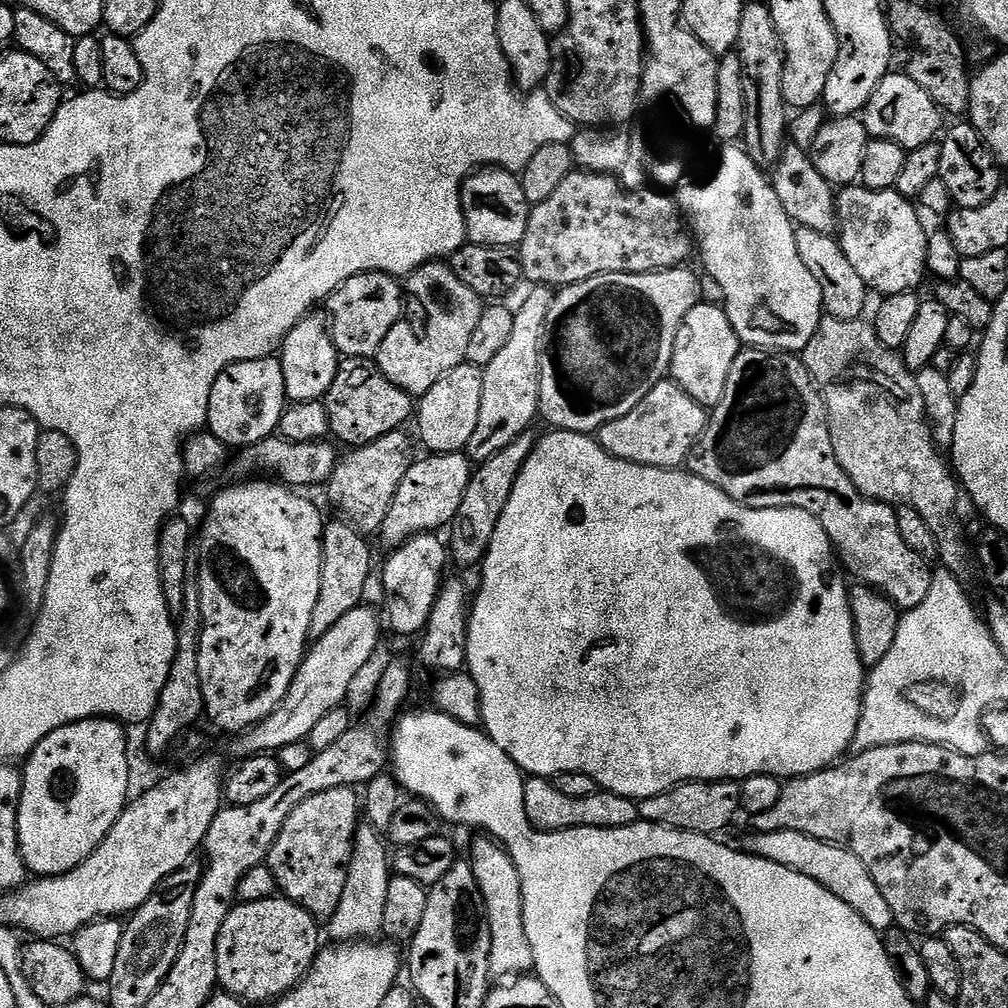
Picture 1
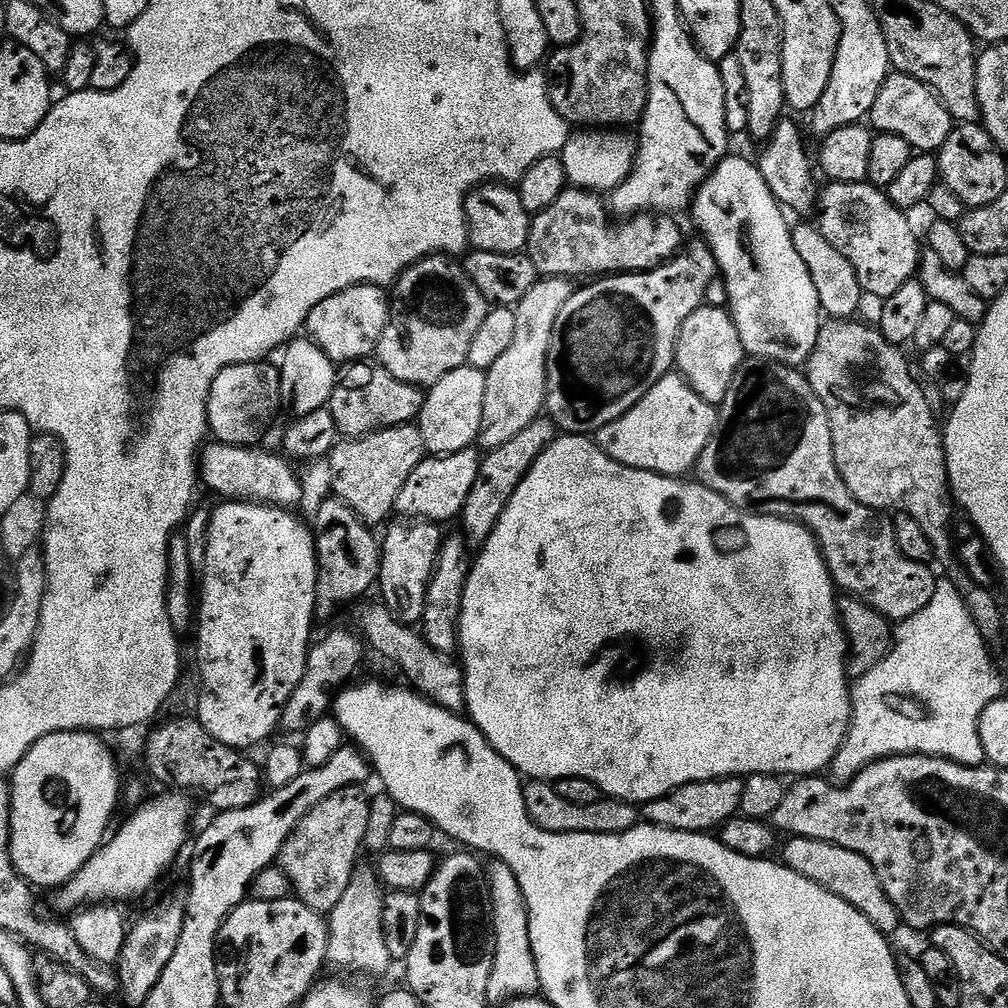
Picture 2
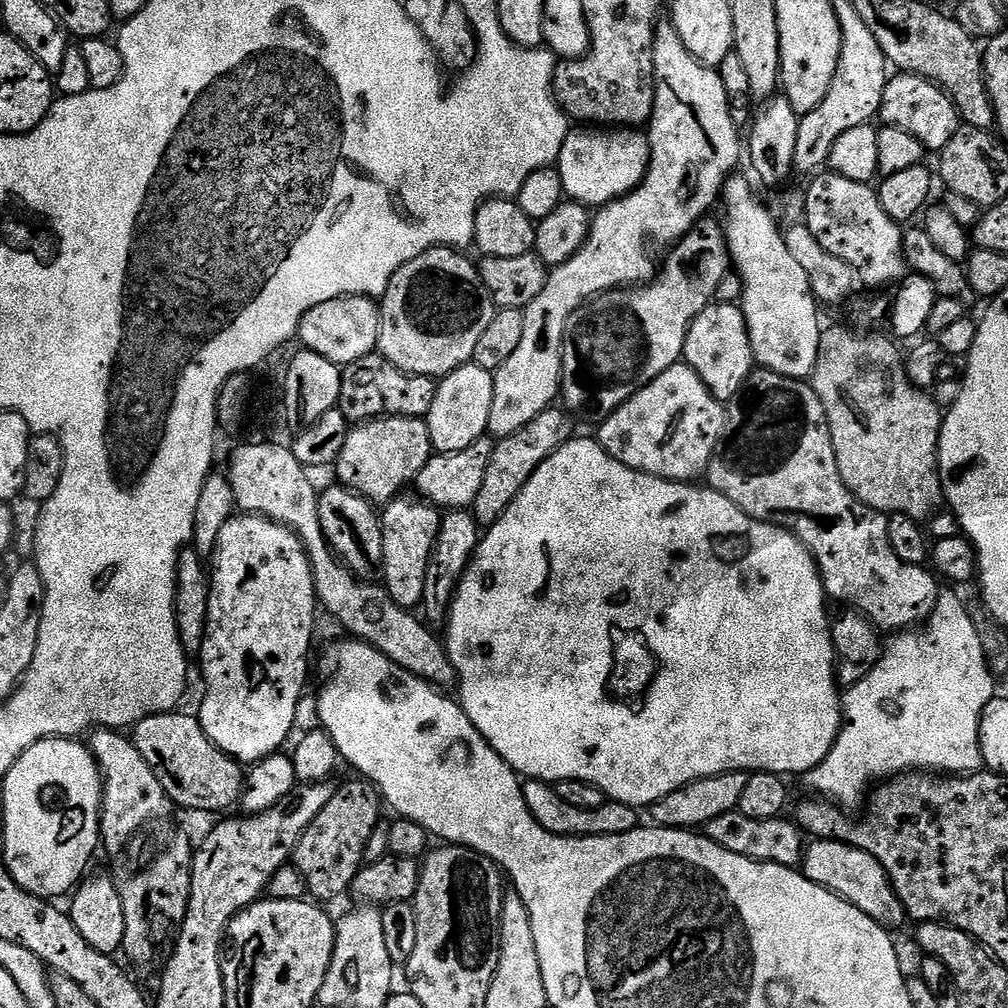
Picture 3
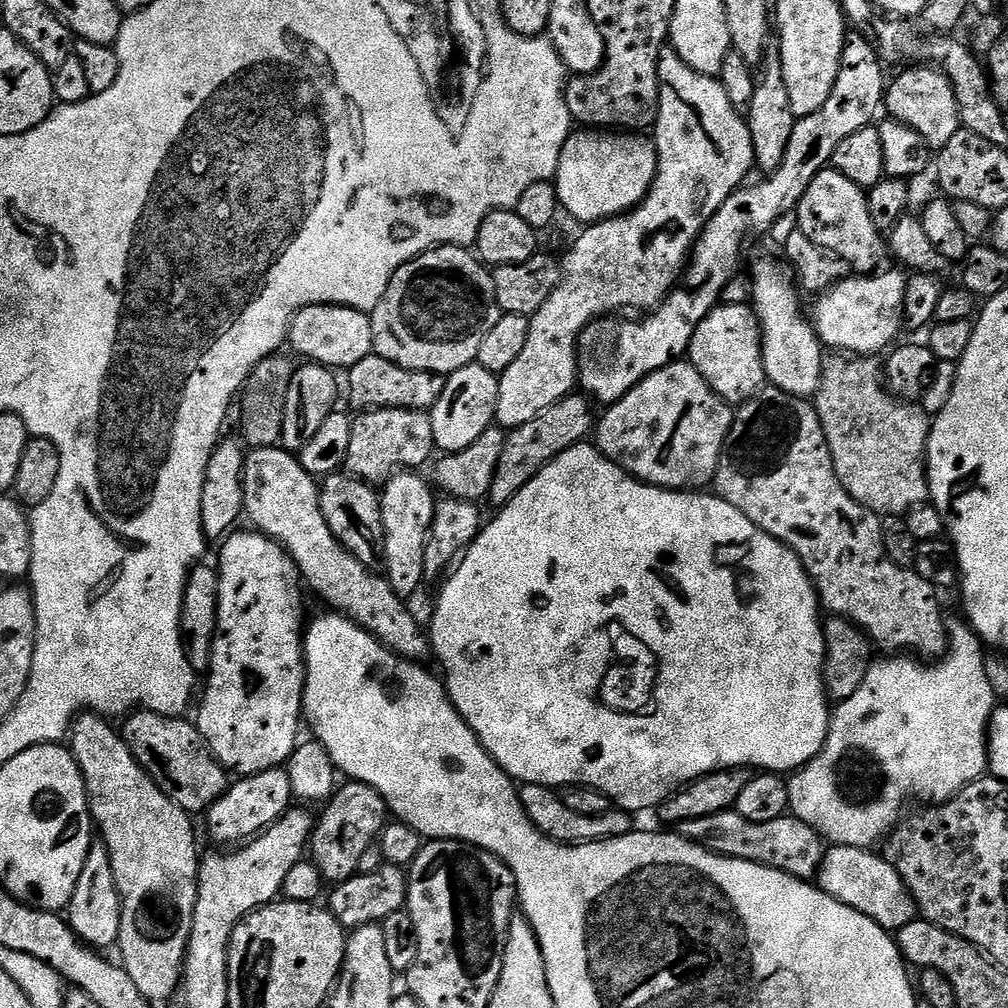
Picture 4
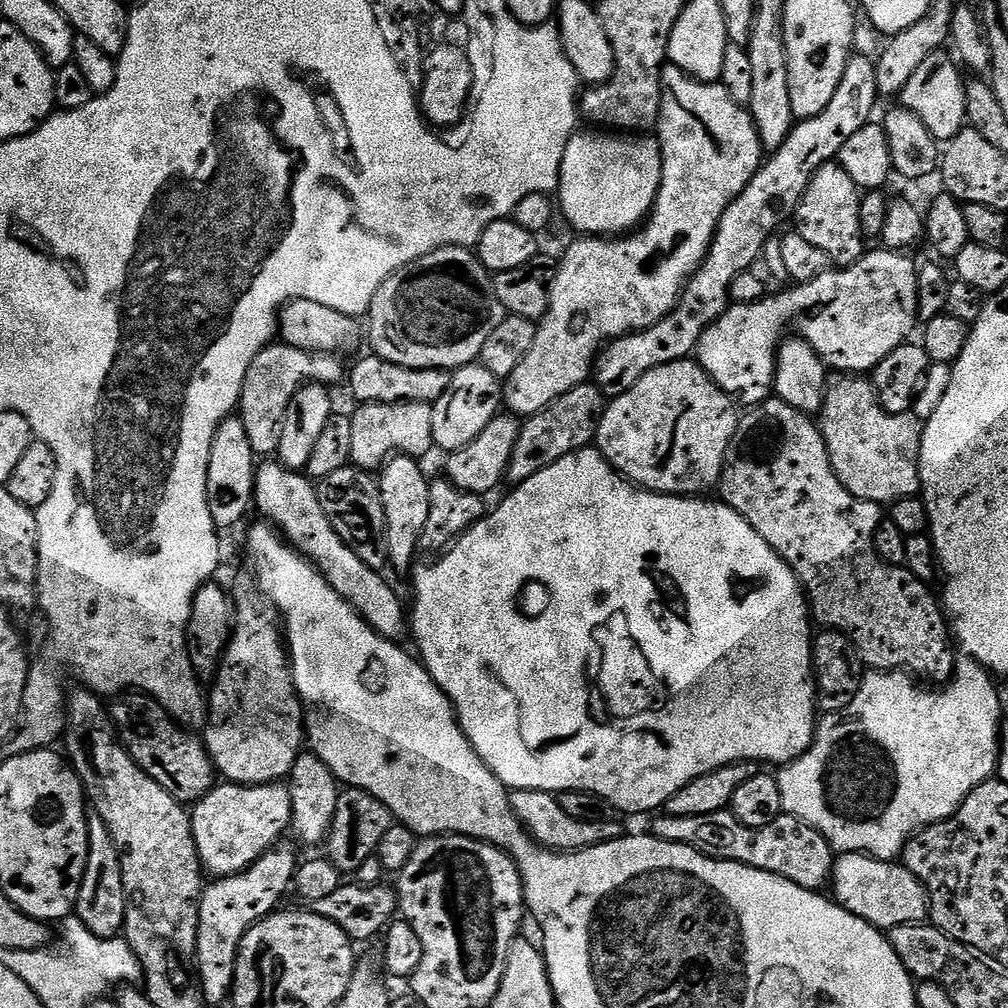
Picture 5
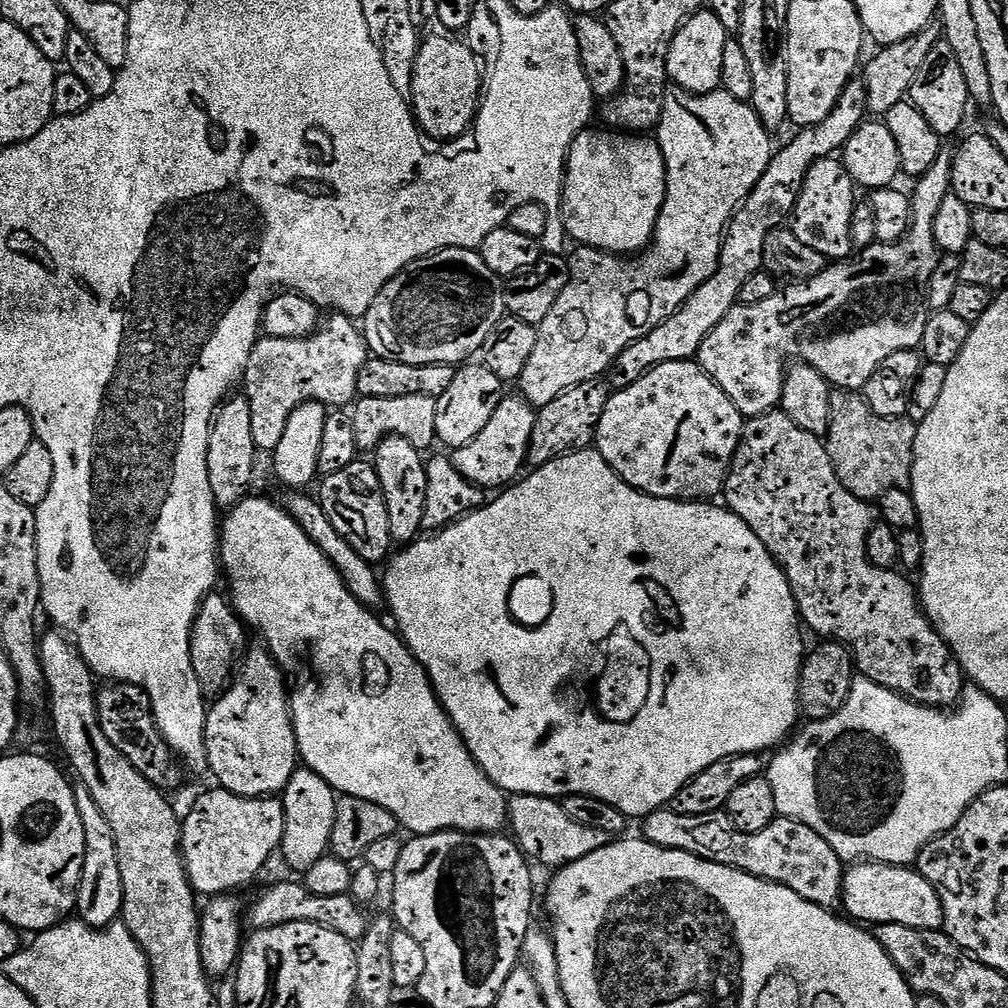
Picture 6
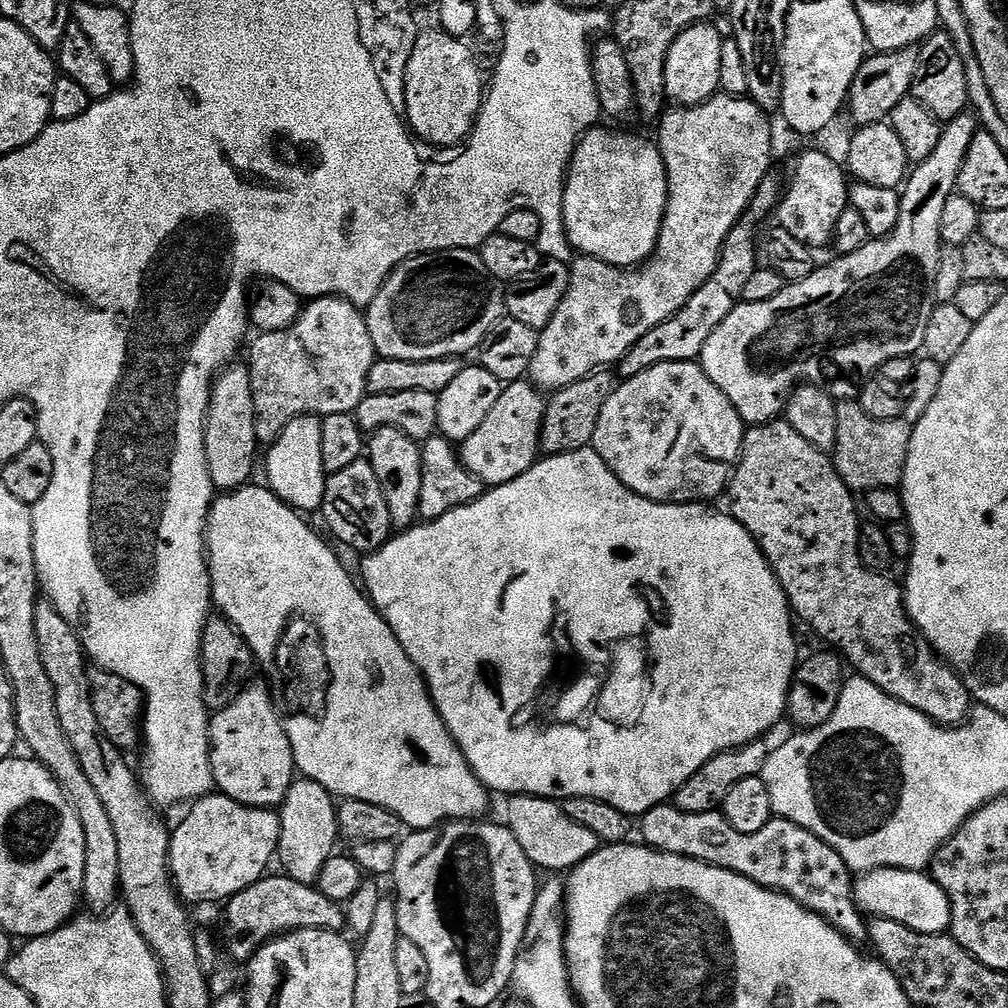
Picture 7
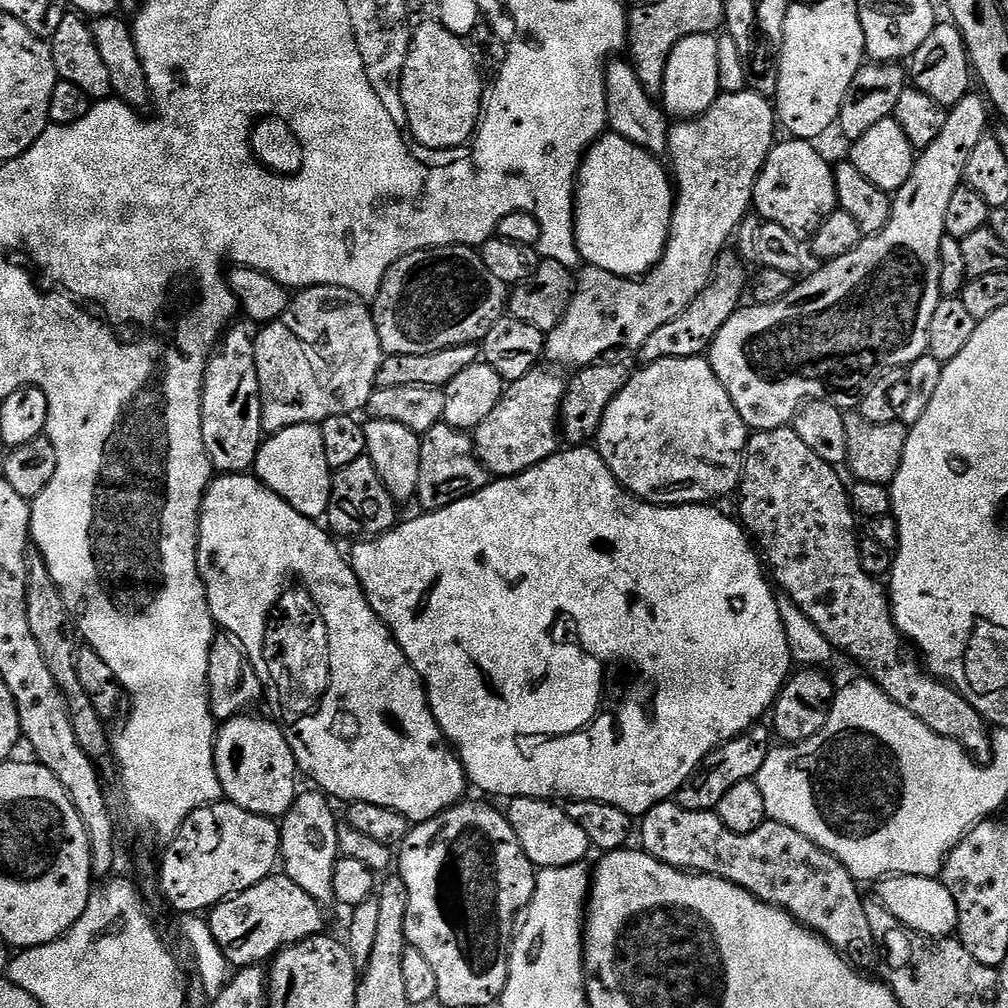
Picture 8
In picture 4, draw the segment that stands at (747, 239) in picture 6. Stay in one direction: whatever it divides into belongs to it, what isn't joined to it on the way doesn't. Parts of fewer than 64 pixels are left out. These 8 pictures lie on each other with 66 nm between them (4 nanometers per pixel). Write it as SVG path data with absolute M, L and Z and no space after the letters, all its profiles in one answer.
M860 34L854 36L853 40L851 37L844 45L834 90L830 90L830 98L826 98L822 110L814 110L814 114L797 119L781 165L767 173L761 184L756 184L753 188L741 186L734 194L730 194L730 198L726 198L726 202L722 202L714 218L706 222L706 226L696 239L696 245L686 261L678 286L668 293L668 297L658 307L651 309L650 314L645 315L648 316L645 320L601 318L593 320L581 332L580 339L576 341L576 378L579 391L583 395L596 402L601 400L601 405L604 406L617 404L627 392L634 386L638 386L638 382L642 382L642 378L654 374L654 370L662 370L662 366L679 361L687 353L690 342L694 338L694 330L698 330L702 321L720 304L720 295L726 282L730 282L730 278L734 278L734 274L741 271L740 255L744 252L744 239L747 238L748 231L768 232L775 226L779 216L784 216L787 212L788 215L795 213L802 194L806 194L806 186L810 186L810 182L814 182L814 178L829 165L834 150L838 148L838 143L858 130L869 127L875 121L876 111L878 113L881 111L884 102L886 91L884 69L886 68L873 41L865 39Z

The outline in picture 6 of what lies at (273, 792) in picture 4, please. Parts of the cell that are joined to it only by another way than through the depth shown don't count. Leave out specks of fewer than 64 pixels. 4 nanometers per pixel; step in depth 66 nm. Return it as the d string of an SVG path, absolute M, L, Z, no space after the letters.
M219 786L213 787L213 792L204 792L192 804L192 809L185 815L182 820L180 830L180 852L184 856L184 865L188 874L188 880L192 884L192 891L204 898L213 896L222 896L225 894L235 893L236 888L244 888L264 867L268 864L268 859L273 855L277 855L280 843L282 842L282 834L284 833L284 801L276 796L239 796L233 792L227 792L225 788Z

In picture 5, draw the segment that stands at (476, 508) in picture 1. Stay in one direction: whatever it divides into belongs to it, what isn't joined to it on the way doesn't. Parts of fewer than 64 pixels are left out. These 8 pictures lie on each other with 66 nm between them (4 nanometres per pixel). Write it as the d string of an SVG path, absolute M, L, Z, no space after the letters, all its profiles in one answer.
M585 382L562 394L550 406L527 417L520 425L518 442L514 442L514 454L510 454L506 480L515 486L534 478L538 470L566 458L566 454L587 448L596 439L596 431L606 407L605 393L599 384Z

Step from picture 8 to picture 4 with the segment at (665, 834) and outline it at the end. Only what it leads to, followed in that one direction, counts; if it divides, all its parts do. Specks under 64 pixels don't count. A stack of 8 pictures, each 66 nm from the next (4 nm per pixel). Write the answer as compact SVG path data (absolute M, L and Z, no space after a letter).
M729 810L710 814L710 818L694 818L690 822L682 822L678 825L678 832L720 856L749 860L806 881L811 881L819 873L826 851L820 833L791 814L774 818L774 822L750 822L742 818L742 814Z

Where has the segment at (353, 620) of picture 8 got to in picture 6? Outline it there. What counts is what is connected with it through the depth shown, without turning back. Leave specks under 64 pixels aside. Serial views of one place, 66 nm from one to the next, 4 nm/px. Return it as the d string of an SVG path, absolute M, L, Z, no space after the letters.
M255 494L249 495L241 504L223 517L222 527L218 532L218 560L222 565L222 572L228 575L228 584L232 587L230 599L240 619L245 625L257 624L264 631L264 636L272 640L270 651L273 660L280 665L287 683L290 685L290 703L292 705L292 725L296 731L296 750L303 767L314 770L340 796L353 796L362 798L366 802L374 802L390 814L394 814L397 825L409 828L409 833L417 836L434 834L435 832L479 832L481 834L496 834L508 823L508 796L499 788L485 772L480 769L478 762L470 754L460 737L460 731L452 725L452 719L448 712L440 704L436 691L432 689L432 680L422 665L414 658L414 654L404 643L403 639L391 627L387 628L376 617L373 609L367 608L346 586L346 582L340 577L340 572L326 558L326 554L310 539L298 526L298 522L283 507L271 504Z

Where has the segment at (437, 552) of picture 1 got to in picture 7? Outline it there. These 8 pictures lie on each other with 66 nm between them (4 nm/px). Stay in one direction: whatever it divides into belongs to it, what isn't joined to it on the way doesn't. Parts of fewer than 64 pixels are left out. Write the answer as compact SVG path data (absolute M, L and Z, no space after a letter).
M377 428L371 433L366 444L366 458L372 464L374 474L378 474L378 482L382 486L382 494L386 494L386 506L390 506L392 527L396 530L407 530L417 523L422 498L422 458L421 445L409 438L400 428Z

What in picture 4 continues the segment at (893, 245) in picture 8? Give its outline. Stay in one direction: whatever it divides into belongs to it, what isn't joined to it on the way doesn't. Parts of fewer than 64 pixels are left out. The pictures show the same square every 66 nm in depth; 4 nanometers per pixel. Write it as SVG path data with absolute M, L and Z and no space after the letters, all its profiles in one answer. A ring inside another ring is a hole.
M884 271L849 275L813 299L816 301L812 304L812 312L810 308L810 323L825 349L858 356L880 354L902 332L908 276L903 271ZM720 304L694 330L694 338L686 353L687 359L706 378L708 385L730 406L739 406L765 387L760 321L748 304Z

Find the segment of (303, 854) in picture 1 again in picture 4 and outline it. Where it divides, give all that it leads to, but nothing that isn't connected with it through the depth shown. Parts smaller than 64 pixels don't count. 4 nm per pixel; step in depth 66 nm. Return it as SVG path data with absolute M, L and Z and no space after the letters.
M344 782L332 799L323 805L324 813L315 821L310 841L310 859L329 885L357 875L358 862L372 844L377 843L380 831L389 823L388 804L369 784Z

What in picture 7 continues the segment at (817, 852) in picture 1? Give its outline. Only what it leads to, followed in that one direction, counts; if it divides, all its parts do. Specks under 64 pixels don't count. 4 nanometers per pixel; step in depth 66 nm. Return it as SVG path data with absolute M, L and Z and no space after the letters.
M879 868L863 873L855 881L856 904L872 918L898 922L915 932L938 936L952 926L952 907L938 882L927 871L911 872L901 868Z

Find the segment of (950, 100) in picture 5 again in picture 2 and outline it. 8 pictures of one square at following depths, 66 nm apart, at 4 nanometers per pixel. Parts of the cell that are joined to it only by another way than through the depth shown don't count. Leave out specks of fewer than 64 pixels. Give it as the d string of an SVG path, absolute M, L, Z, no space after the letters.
M899 74L889 75L882 90L878 90L878 98L872 107L870 124L877 133L898 134L898 138L906 138L912 149L920 154L939 153L946 138L950 138L954 127L952 116L931 88L916 78Z

